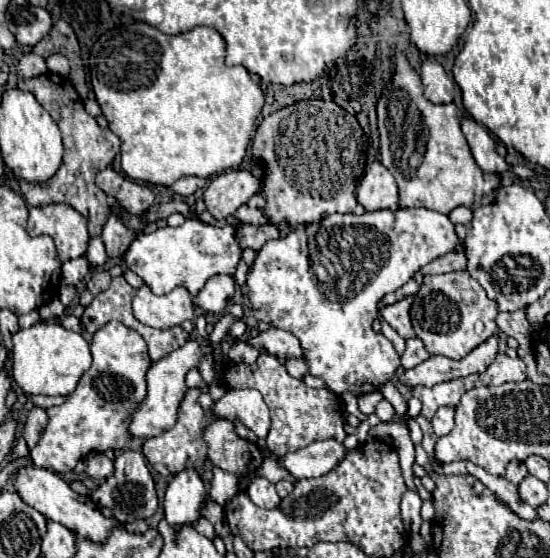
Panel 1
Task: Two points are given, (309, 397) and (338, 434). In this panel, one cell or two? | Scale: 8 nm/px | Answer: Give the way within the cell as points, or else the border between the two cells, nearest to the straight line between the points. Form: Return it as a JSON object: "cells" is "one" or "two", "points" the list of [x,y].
{"cells":"one","points":[[321,407],[338,428]]}

